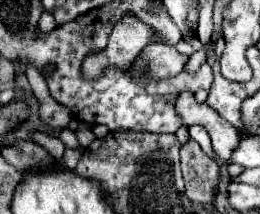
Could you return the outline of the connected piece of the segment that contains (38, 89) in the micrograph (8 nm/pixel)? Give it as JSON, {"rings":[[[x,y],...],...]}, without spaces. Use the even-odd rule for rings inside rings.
{"rings":[[[29,66],[26,68],[26,78],[31,84],[31,90],[39,102],[39,118],[49,126],[49,128],[67,128],[69,120],[71,120],[71,114],[65,106],[53,102],[49,90],[47,90],[47,84],[45,84],[45,78],[35,70],[35,66]]]}

